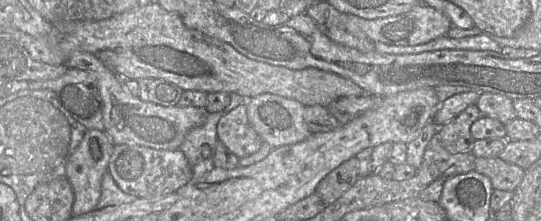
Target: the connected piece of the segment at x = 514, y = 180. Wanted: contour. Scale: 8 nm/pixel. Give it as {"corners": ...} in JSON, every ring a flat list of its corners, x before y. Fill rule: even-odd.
{"corners":[[498,157,475,158,474,170,487,176,493,190,513,192,521,183,525,170]]}

